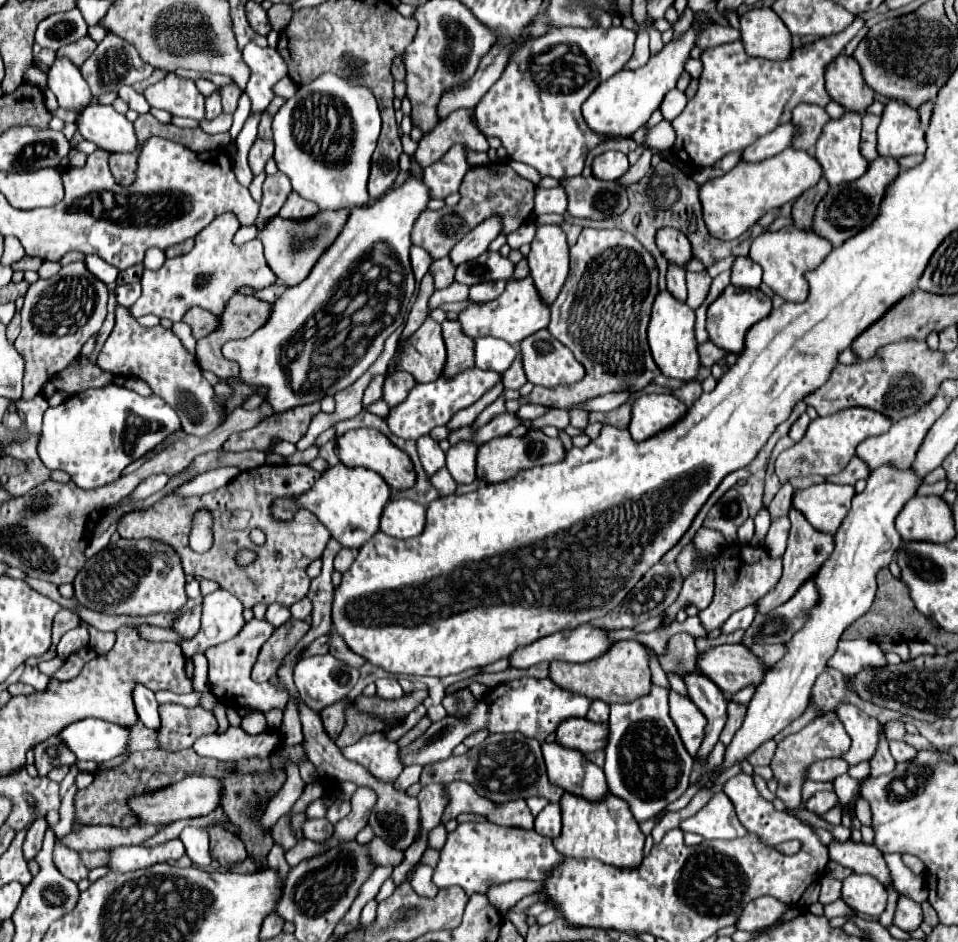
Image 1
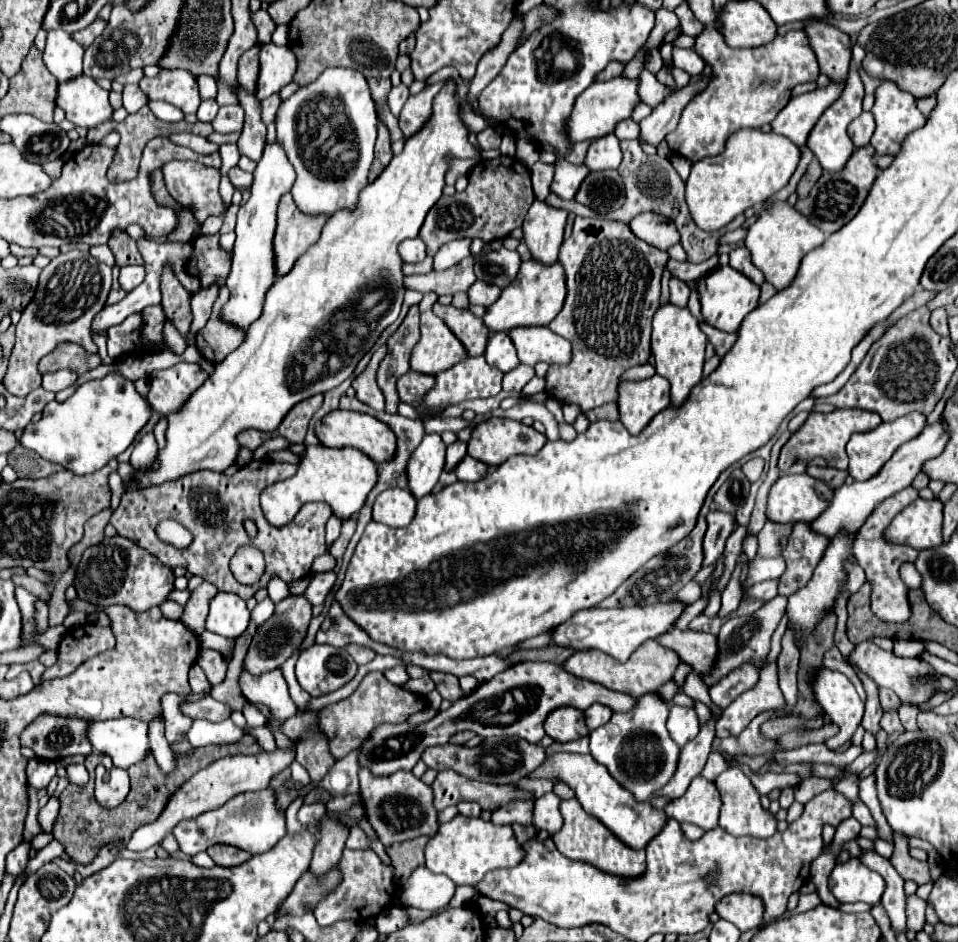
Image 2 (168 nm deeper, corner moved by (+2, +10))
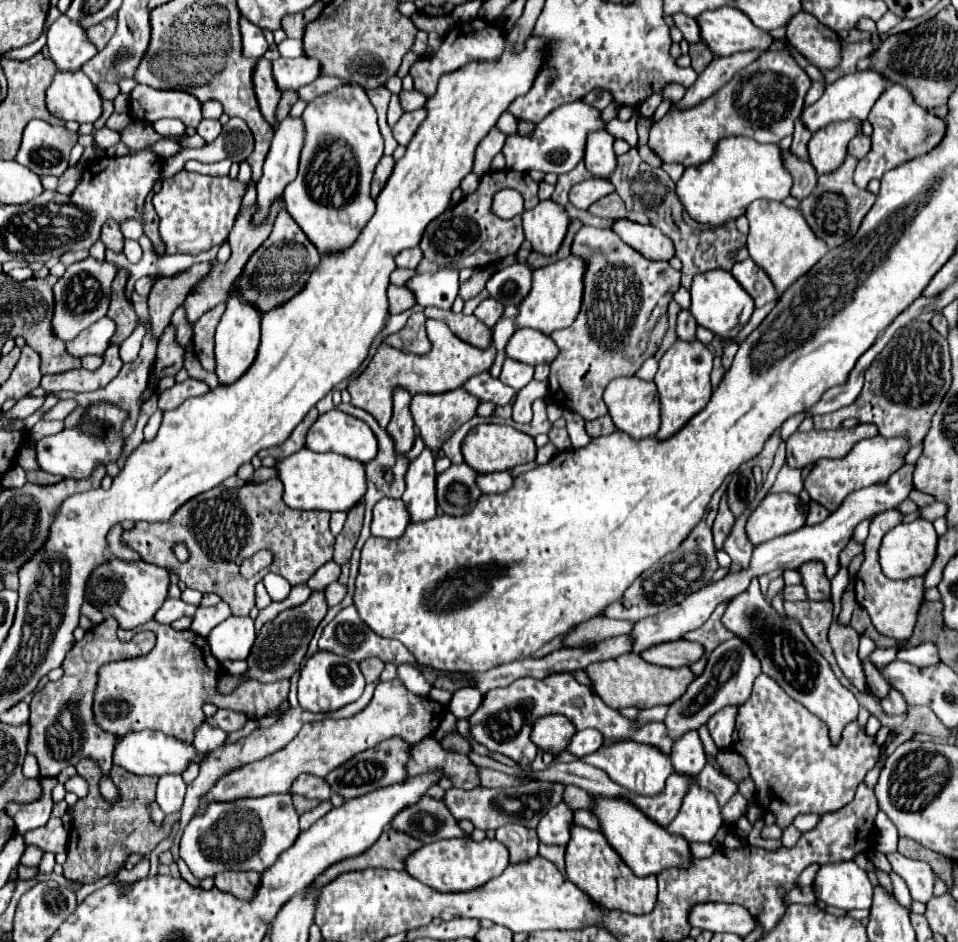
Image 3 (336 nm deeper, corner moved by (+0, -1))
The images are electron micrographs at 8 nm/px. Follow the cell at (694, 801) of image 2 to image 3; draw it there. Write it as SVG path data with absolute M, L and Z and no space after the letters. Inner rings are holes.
M691 783L681 809L667 831L671 835L685 837L689 843L709 843L721 825L723 819L717 797L711 791Z

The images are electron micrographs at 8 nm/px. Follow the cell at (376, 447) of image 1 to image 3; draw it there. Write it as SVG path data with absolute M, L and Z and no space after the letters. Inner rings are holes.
M339 409L323 413L307 433L307 447L317 453L341 453L361 463L377 455L377 439L367 423Z

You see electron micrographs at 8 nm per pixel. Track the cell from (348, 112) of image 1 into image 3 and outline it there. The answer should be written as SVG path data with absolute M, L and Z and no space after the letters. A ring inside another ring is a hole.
M345 85L339 89L333 89L331 93L319 95L315 101L311 101L303 113L305 121L305 147L301 151L301 163L299 163L299 175L295 181L291 181L283 193L285 209L295 219L295 223L303 229L303 233L309 237L309 241L317 247L321 255L343 251L355 243L359 237L359 231L367 225L367 221L375 213L375 201L369 195L369 185L373 179L373 171L383 157L383 137L377 127L377 113L371 105L367 93L359 85Z

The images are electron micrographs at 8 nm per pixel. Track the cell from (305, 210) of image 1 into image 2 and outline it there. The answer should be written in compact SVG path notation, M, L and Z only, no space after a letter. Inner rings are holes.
M285 194L277 210L277 232L275 232L275 268L277 276L287 274L295 260L319 240L321 228L329 216L309 216L301 212L291 194Z

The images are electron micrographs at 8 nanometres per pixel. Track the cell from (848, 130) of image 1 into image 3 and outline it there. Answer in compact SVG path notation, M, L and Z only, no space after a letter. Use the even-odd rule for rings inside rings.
M847 119L839 123L829 123L827 127L813 133L807 153L809 161L819 175L833 173L847 155L847 143L859 135L861 123L857 119Z

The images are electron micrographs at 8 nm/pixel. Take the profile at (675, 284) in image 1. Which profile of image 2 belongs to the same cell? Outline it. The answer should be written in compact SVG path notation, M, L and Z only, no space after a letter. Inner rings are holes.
M671 276L669 282L669 290L671 290L671 302L677 306L687 306L687 298L689 298L689 284L685 284L683 280L679 280L677 276Z

